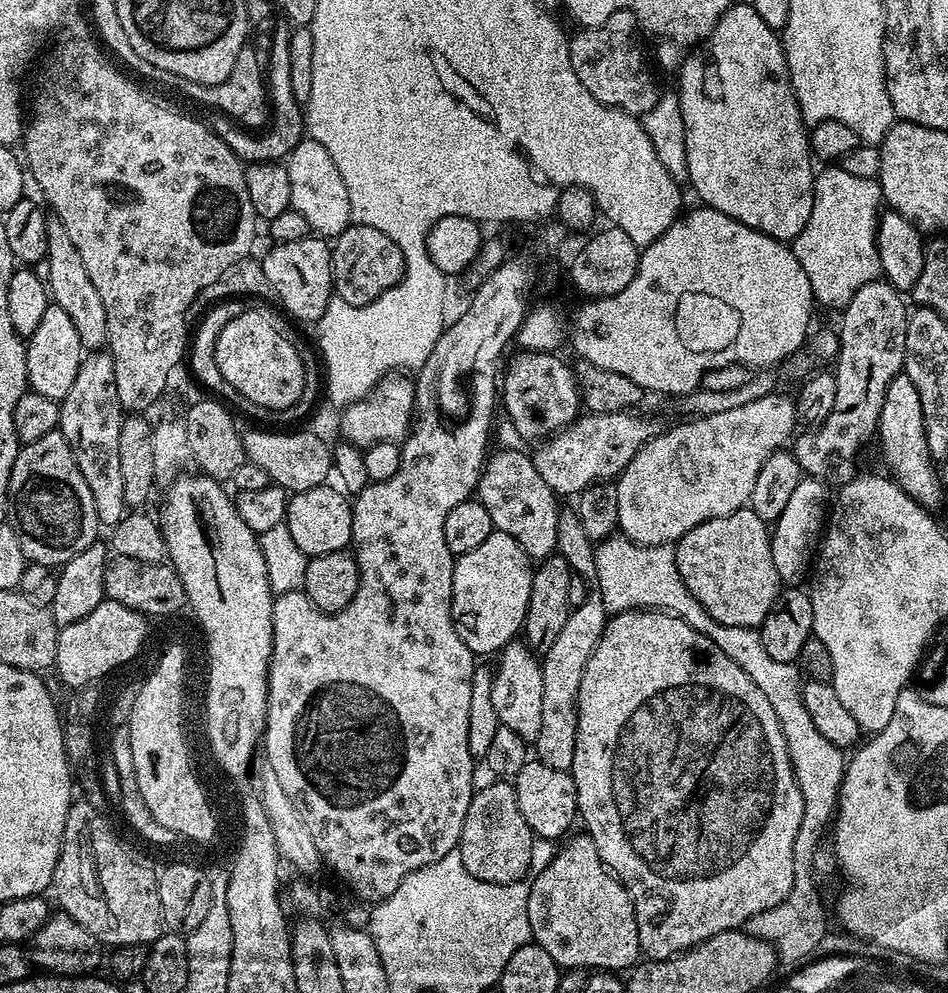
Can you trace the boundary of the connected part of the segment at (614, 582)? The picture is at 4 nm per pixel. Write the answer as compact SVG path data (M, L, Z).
M613 534L607 540L599 541L595 545L595 550L596 578L594 584L595 587L600 587L598 595L600 601L604 603L605 612L615 614L637 610L663 610L682 618L694 631L706 634L706 638L710 638L710 642L714 642L714 646L718 646L718 650L722 650L722 654L726 654L726 658L738 662L738 666L742 666L742 670L746 670L746 678L750 678L750 682L754 682L754 686L758 686L758 690L762 690L762 694L766 694L770 706L774 706L778 726L786 738L792 773L798 784L798 790L802 790L804 813L798 836L794 838L794 884L790 894L786 894L786 898L782 902L778 902L778 906L750 918L746 930L750 935L771 944L781 965L792 964L791 966L796 966L807 961L813 955L811 952L823 942L824 935L828 932L828 916L824 913L824 904L820 901L820 892L816 889L816 882L812 876L814 877L814 861L818 855L816 846L827 826L829 829L830 821L836 811L836 801L840 798L840 783L844 780L846 767L845 753L838 746L826 742L826 738L822 738L822 734L815 729L810 714L806 714L806 706L802 702L801 696L802 673L799 667L793 662L774 662L774 658L770 658L770 654L766 654L757 629L726 626L714 618L710 618L710 614L706 614L706 610L694 598L694 594L690 594L690 590L686 590L686 582L682 582L682 574L678 574L676 549L672 544L636 544L632 540L627 540L622 534Z

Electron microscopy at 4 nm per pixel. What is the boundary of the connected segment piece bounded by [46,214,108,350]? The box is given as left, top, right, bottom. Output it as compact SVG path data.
M52 214L46 222L46 246L48 255L46 265L46 283L50 293L51 303L62 306L67 316L74 321L74 330L78 330L78 338L85 350L100 350L107 345L108 327L106 326L106 306L102 306L102 298L98 298L98 289L90 282L82 258L74 242L70 242L70 233L62 226L59 216Z

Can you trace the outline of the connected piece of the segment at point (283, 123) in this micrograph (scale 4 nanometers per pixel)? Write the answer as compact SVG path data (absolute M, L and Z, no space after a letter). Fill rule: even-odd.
M280 22L276 33L272 36L272 68L267 69L266 80L270 85L270 123L263 130L252 131L239 123L233 122L223 114L213 115L210 127L217 136L234 150L241 162L248 164L271 164L287 158L298 146L298 142L306 136L306 116L302 105L294 98L294 90L290 90L290 28L287 23Z

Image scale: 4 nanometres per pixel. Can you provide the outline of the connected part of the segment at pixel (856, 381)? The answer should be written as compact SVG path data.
M883 279L871 280L866 286L862 286L862 290L858 290L858 294L854 294L854 298L850 298L850 302L843 308L842 315L844 316L840 320L840 326L838 325L838 333L840 340L840 352L834 360L836 385L838 386L838 398L834 402L834 410L830 410L830 418L826 418L826 422L811 430L805 431L805 436L797 435L794 440L794 455L796 461L800 464L801 473L805 477L815 478L817 480L827 481L828 476L836 476L839 472L844 472L852 464L852 459L860 452L860 447L867 442L868 439L873 439L874 433L877 431L880 423L880 411L882 410L882 402L886 398L886 386L890 386L890 382L898 375L901 375L904 359L906 358L906 326L908 325L908 314L910 311L909 305L904 305L905 297L901 293L897 292L891 284L885 282Z

